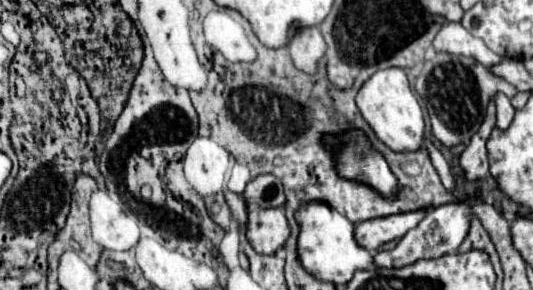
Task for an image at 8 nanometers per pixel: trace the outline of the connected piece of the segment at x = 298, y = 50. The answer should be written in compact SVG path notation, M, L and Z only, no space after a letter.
M317 26L303 28L303 30L299 30L299 34L295 30L291 30L291 34L293 34L293 40L287 48L291 52L295 68L303 70L305 74L315 74L319 60L327 52L327 44L325 44L319 28Z

